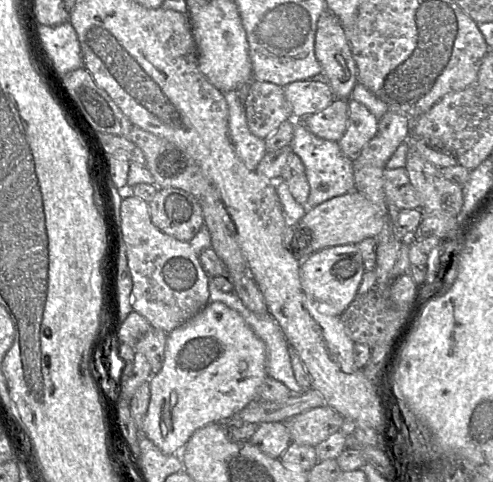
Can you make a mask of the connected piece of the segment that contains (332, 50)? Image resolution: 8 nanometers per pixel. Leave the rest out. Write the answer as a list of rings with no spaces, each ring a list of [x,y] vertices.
[[[328,9],[318,20],[314,50],[335,98],[349,98],[357,84],[357,67],[345,29]]]

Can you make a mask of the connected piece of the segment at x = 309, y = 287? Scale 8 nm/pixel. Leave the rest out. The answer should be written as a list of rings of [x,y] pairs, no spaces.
[[[355,244],[331,246],[309,255],[301,261],[300,280],[304,292],[318,302],[323,313],[341,315],[358,295],[365,266]]]

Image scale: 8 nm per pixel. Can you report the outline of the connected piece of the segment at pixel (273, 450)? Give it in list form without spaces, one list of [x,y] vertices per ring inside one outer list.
[[[265,422],[248,440],[271,458],[280,458],[291,443],[285,422]]]

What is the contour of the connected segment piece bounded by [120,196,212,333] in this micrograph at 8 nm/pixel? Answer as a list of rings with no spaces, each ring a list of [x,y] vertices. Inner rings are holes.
[[[127,196],[120,206],[122,238],[132,279],[133,311],[145,317],[152,327],[170,333],[184,325],[209,302],[208,275],[189,242],[180,241],[158,229],[151,221],[149,205]]]

